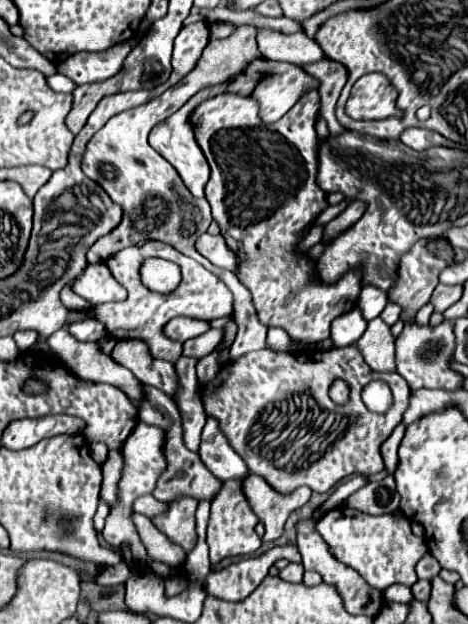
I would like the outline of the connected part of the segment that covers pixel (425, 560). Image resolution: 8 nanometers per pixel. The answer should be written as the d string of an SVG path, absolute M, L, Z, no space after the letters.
M426 553L420 561L418 561L418 565L416 565L416 573L418 573L418 579L434 579L438 573L440 573L440 563L430 555L430 553Z

